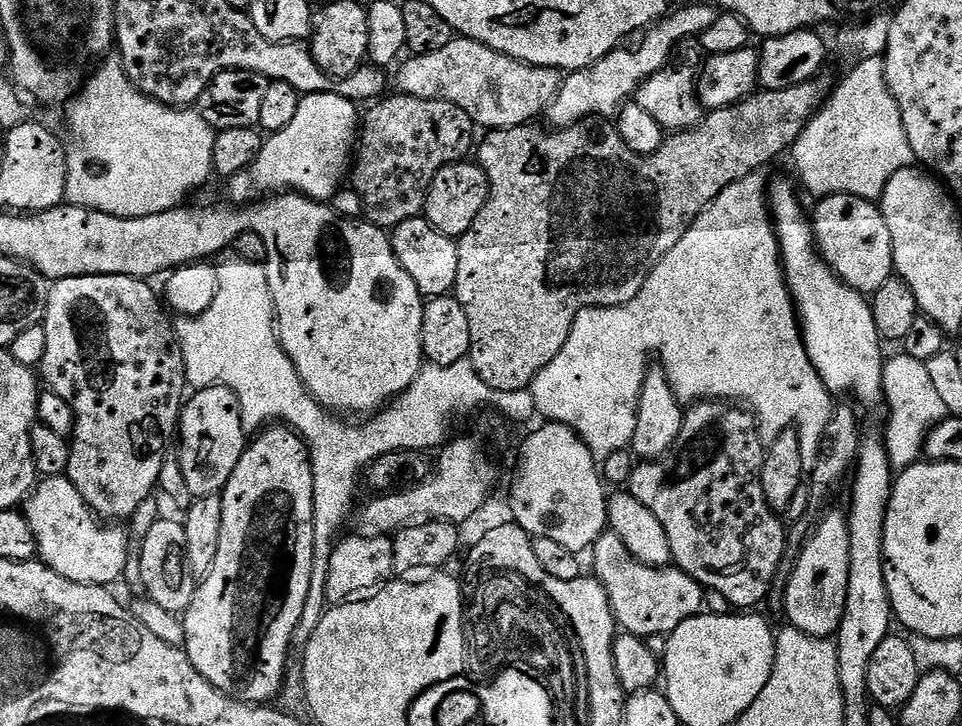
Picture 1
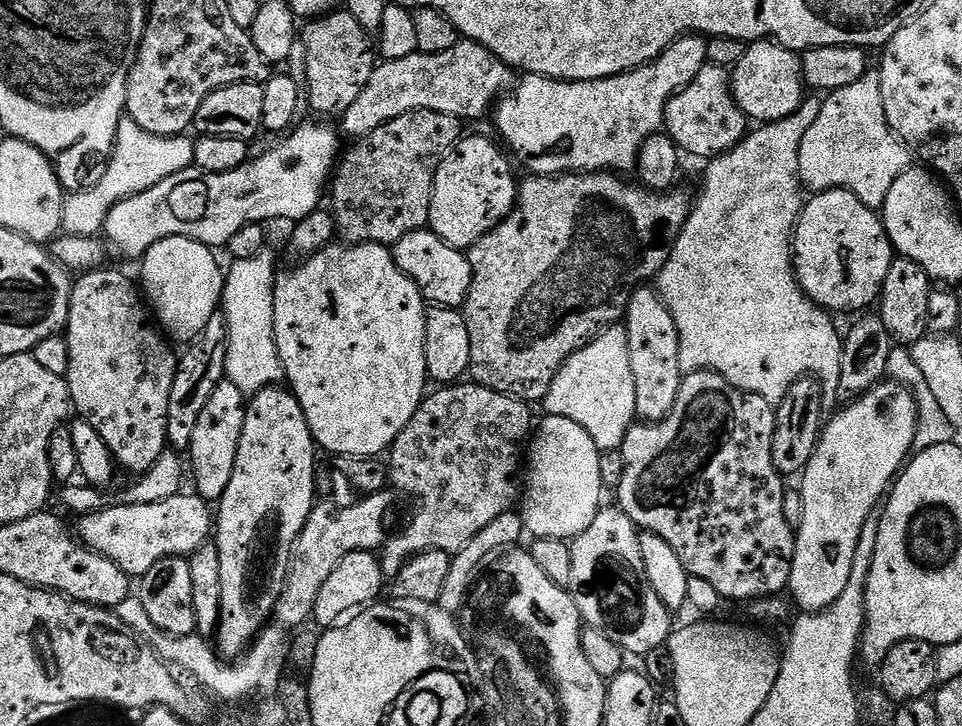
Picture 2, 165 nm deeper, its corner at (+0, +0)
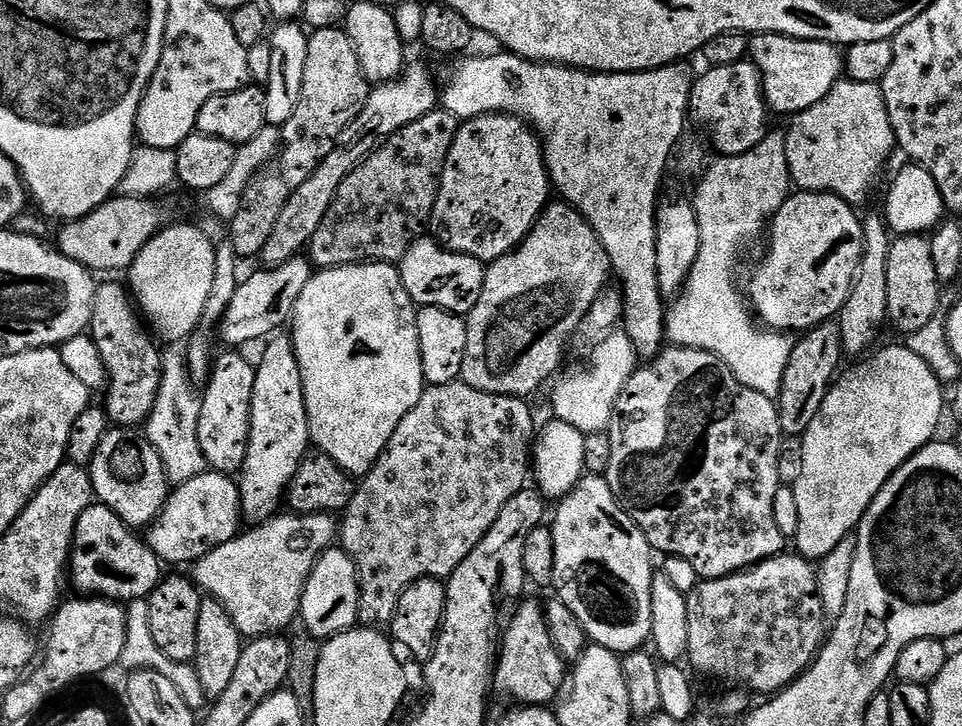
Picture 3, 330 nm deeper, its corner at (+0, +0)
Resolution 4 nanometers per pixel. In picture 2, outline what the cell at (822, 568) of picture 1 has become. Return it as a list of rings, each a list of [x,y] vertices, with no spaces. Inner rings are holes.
[[[888,378],[874,385],[864,396],[844,407],[848,408],[841,407],[835,413],[837,416],[833,420],[831,417],[823,425],[820,440],[803,470],[799,481],[801,484],[798,484],[804,509],[802,526],[795,529],[796,553],[788,588],[792,592],[791,599],[794,604],[796,599],[801,613],[820,612],[823,608],[830,607],[846,588],[846,582],[850,582],[850,566],[854,566],[854,550],[858,546],[862,526],[866,526],[866,518],[877,511],[878,505],[885,499],[898,473],[909,459],[916,433],[916,403],[912,392],[894,379]]]

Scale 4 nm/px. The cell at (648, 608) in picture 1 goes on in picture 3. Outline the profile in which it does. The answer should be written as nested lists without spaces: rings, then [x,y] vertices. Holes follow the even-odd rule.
[[[585,475],[584,479],[576,485],[575,492],[567,497],[557,508],[560,509],[556,512],[556,521],[551,521],[550,524],[552,537],[554,538],[554,578],[552,579],[552,583],[554,585],[555,595],[563,604],[570,606],[570,610],[574,613],[574,618],[578,618],[578,622],[582,622],[584,632],[588,635],[591,643],[600,644],[603,648],[609,648],[617,654],[641,651],[652,639],[650,590],[652,589],[652,577],[654,575],[654,569],[652,569],[654,549],[648,544],[646,534],[642,534],[642,530],[637,524],[620,509],[620,503],[618,503],[615,494],[612,492],[611,484],[603,476]]]

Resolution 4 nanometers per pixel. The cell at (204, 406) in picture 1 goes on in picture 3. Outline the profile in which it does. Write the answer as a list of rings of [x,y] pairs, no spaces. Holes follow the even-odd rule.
[[[228,350],[217,355],[212,367],[212,377],[202,392],[198,418],[198,446],[206,458],[208,468],[232,478],[246,462],[250,438],[250,406],[254,394],[256,370],[253,361],[240,356],[239,351]]]

